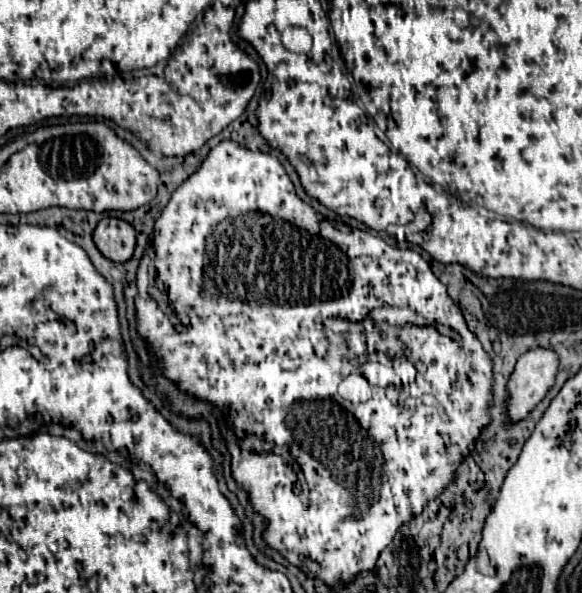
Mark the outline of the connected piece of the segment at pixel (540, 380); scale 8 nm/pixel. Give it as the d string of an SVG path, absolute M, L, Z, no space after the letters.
M531 349L519 357L507 383L507 411L509 423L523 421L533 407L553 387L557 375L557 355L551 349Z

